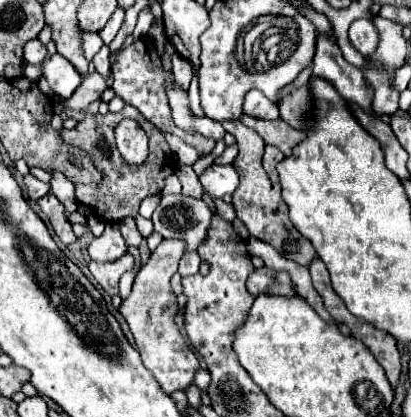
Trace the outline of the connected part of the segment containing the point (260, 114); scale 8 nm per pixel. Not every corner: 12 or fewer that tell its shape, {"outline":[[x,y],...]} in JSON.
{"outline":[[248,91],[242,113],[278,119],[278,107],[262,91]]}

